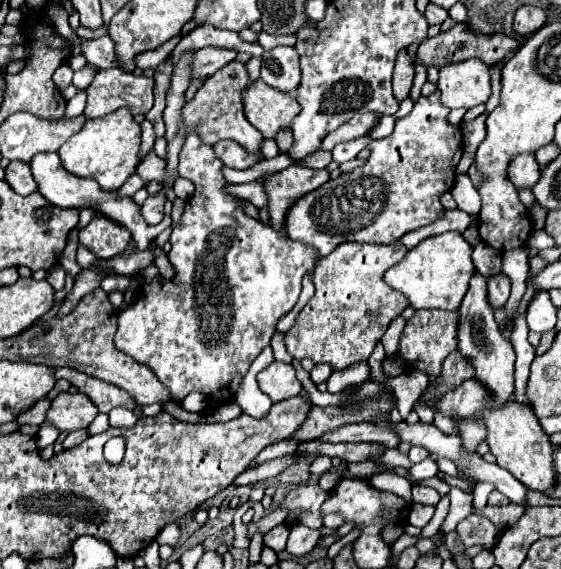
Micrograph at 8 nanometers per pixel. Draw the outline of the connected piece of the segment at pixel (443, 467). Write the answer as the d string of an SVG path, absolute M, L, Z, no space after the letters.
M430 454L429 457L438 464L439 470L441 472L453 477L459 477L458 469L452 461L443 457L438 457L435 454Z

